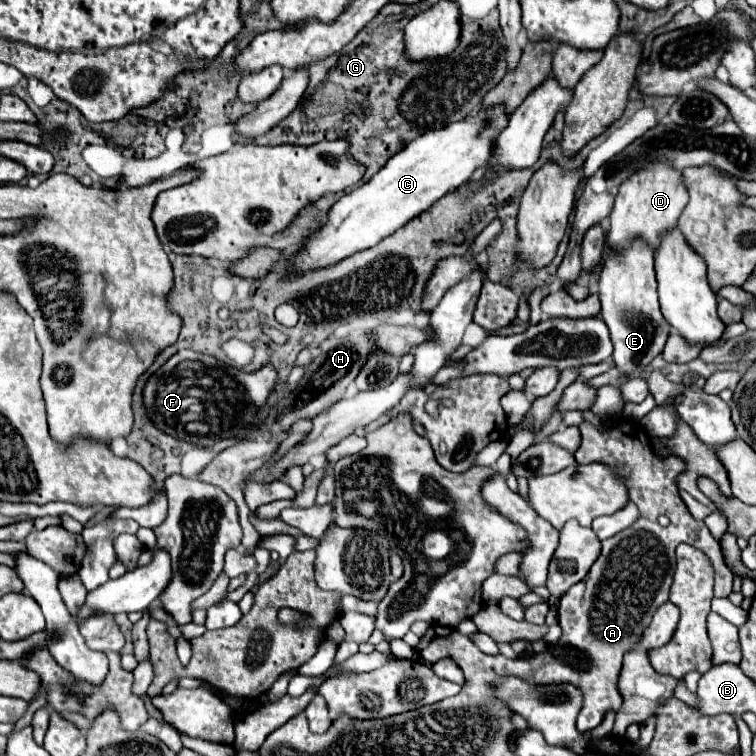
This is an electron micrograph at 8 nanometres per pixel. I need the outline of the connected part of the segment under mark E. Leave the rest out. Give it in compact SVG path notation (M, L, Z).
M630 240L622 248L622 256L606 256L606 268L598 280L600 290L600 318L610 330L614 344L614 364L626 376L638 376L662 352L670 334L670 324L660 312L656 278L654 278L654 250L646 240Z

